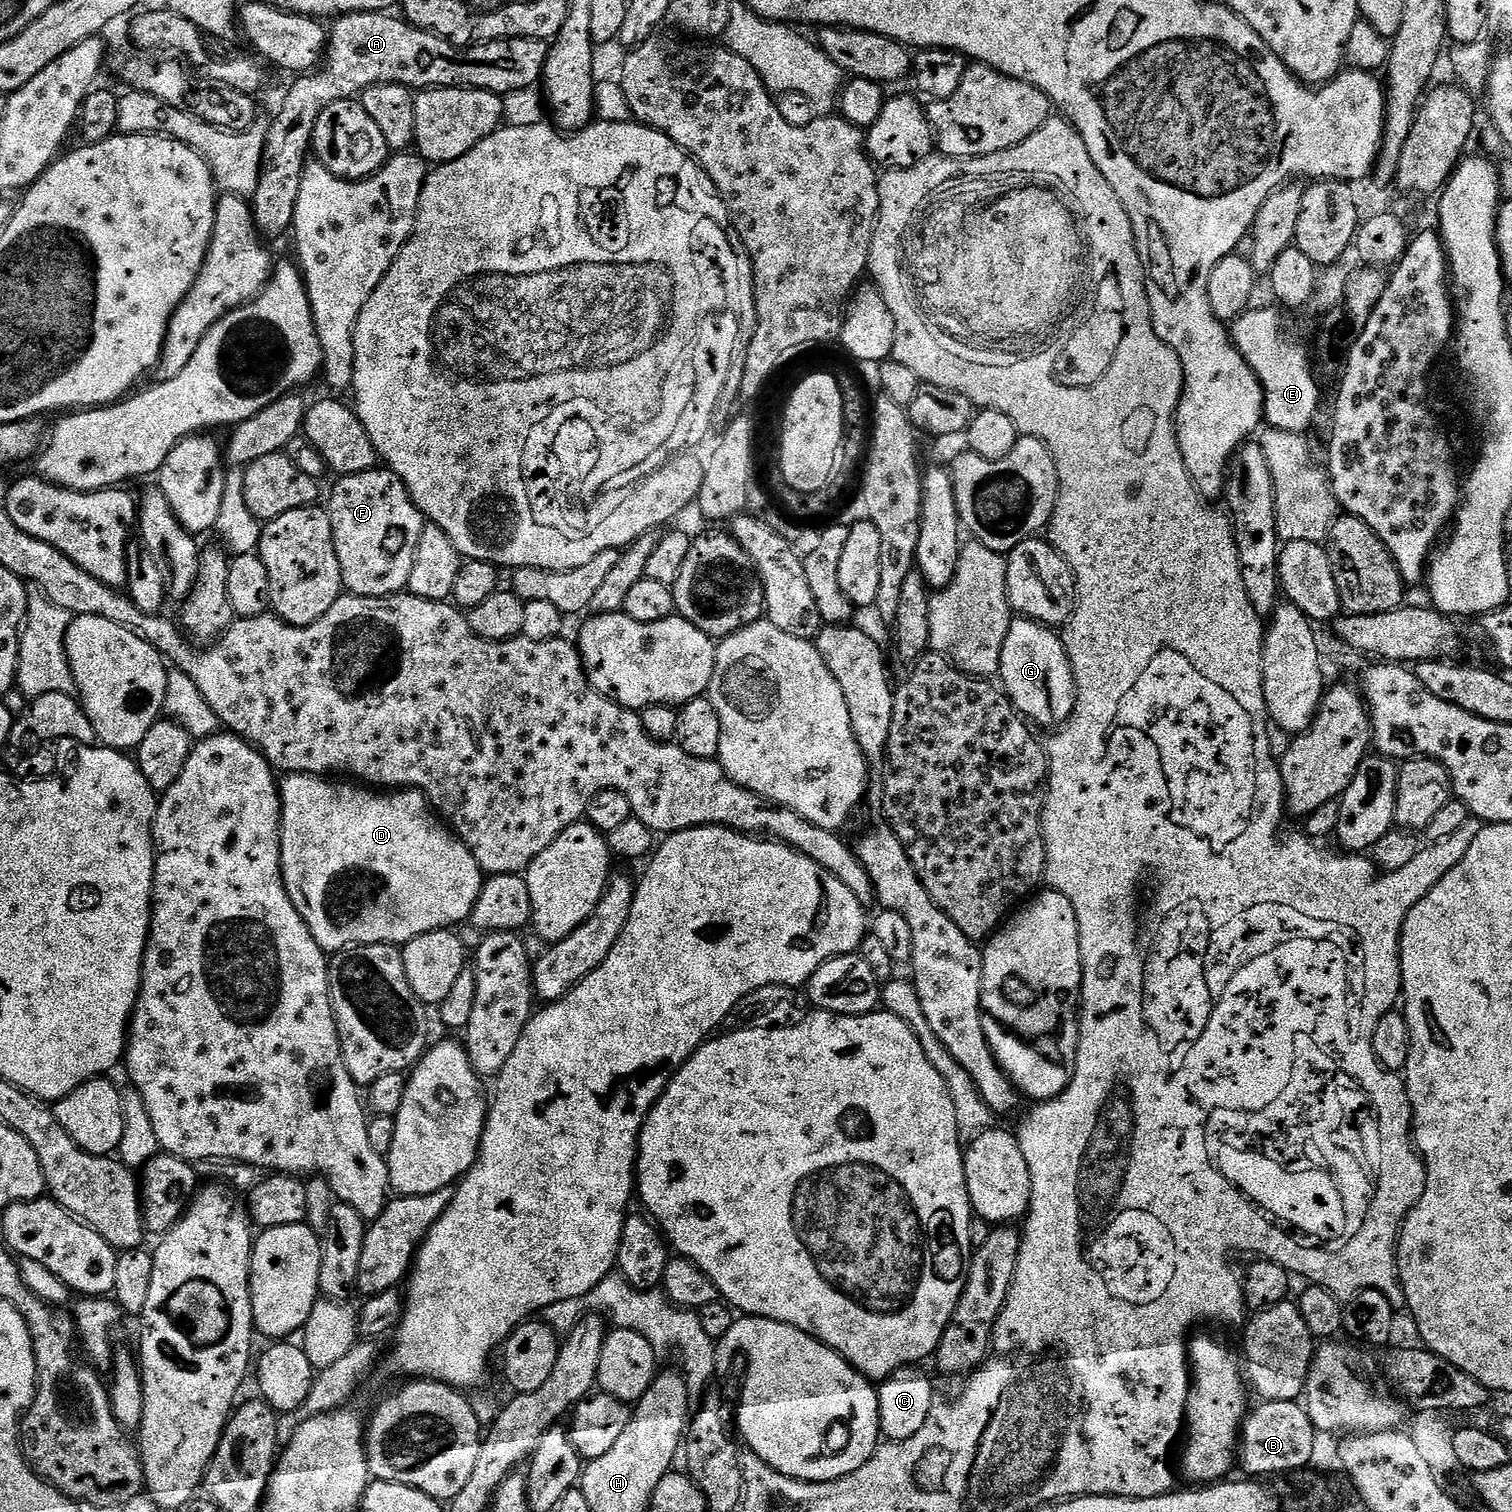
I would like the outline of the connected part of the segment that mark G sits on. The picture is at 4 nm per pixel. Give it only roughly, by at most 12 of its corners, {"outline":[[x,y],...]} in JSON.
{"outline":[[1013,619],[998,680],[1037,729],[1071,718],[1076,683],[1063,639]]}

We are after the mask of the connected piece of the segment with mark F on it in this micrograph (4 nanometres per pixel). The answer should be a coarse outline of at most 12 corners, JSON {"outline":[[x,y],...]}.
{"outline":[[398,474],[335,481],[343,587],[403,593],[424,515]]}

